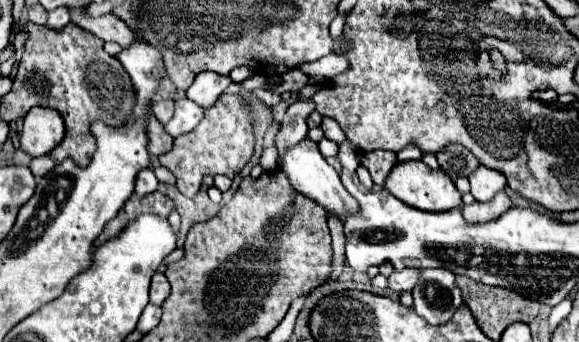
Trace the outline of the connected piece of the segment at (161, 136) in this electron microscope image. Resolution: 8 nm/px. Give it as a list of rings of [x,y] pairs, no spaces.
[[[148,109],[148,121],[146,121],[146,135],[148,135],[148,153],[162,155],[172,149],[174,137],[164,131],[164,125],[154,117],[152,109]]]

